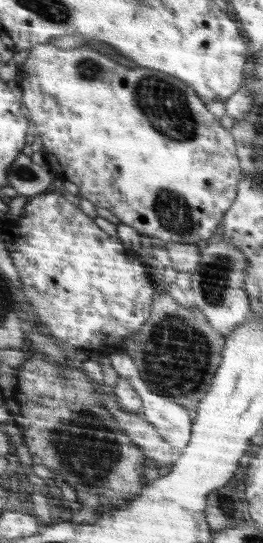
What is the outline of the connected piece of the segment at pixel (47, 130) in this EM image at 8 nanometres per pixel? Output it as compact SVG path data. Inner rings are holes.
M51 42L36 45L36 47L28 50L28 58L26 58L26 62L24 62L24 65L22 65L22 71L24 71L24 73L22 73L24 81L21 82L19 91L24 99L24 108L28 110L30 120L32 120L33 124L35 125L35 132L38 133L40 135L40 139L42 139L43 151L46 156L46 164L53 173L54 178L58 178L62 182L69 181L70 183L78 186L78 189L80 190L80 193L78 194L79 198L82 197L84 199L88 199L88 201L91 201L95 206L105 207L108 209L108 211L110 211L110 213L112 213L112 215L116 215L116 217L118 217L123 224L133 227L141 235L157 237L167 244L182 243L184 245L194 245L194 243L198 243L198 241L212 241L210 237L216 237L216 233L218 233L218 236L222 233L222 231L220 231L220 229L222 229L222 216L224 213L226 213L226 211L228 211L228 208L231 207L234 198L238 195L240 179L245 176L245 173L242 162L240 161L235 134L228 132L228 129L224 128L224 121L221 121L220 117L216 117L216 113L212 113L212 109L208 109L208 102L203 101L190 85L186 84L184 81L181 81L179 78L169 75L168 73L156 71L156 69L142 69L142 67L128 69L128 67L122 67L122 65L118 65L118 63L110 61L108 57L104 57L104 55L100 55L100 53L96 53L96 51L90 51L90 49L86 49L86 47L68 50L58 49Z

